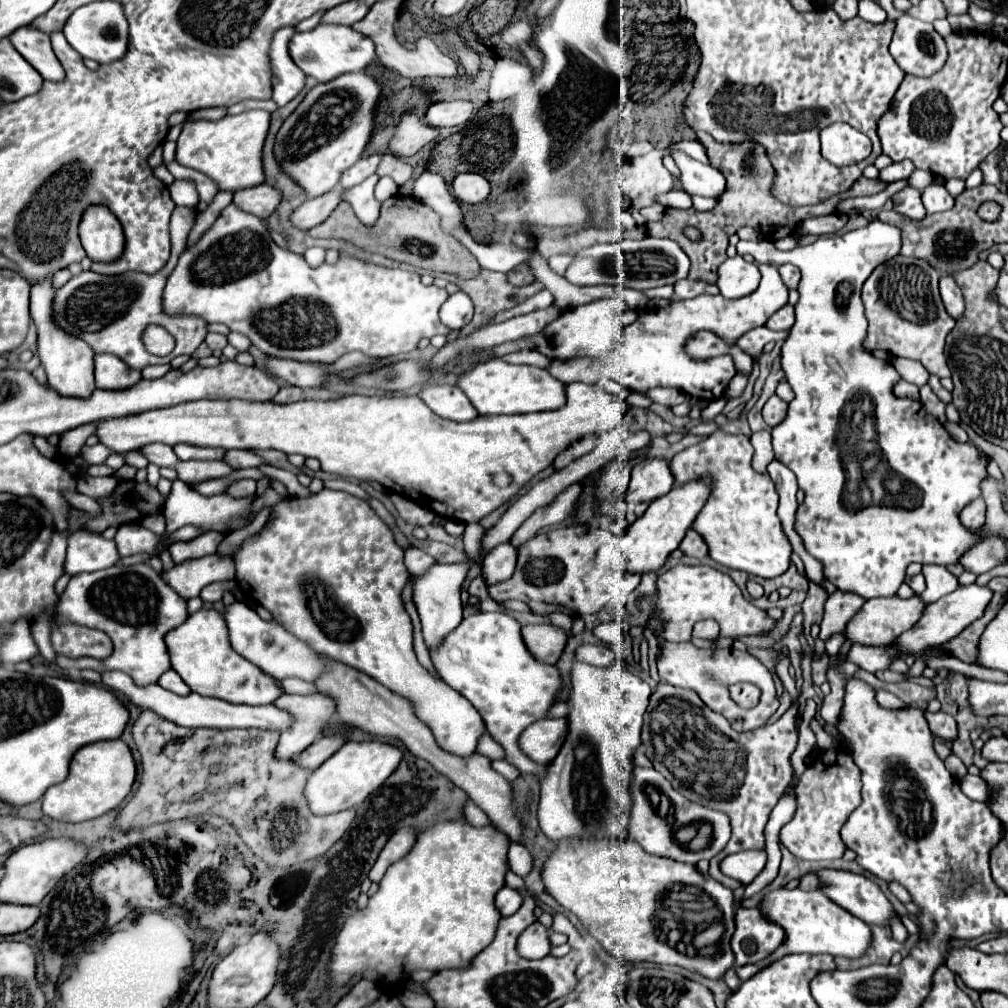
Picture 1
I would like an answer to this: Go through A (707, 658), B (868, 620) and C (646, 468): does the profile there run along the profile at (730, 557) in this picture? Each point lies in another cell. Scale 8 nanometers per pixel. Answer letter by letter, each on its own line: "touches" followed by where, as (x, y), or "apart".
A: apart
B: apart
C: touches (671, 473)

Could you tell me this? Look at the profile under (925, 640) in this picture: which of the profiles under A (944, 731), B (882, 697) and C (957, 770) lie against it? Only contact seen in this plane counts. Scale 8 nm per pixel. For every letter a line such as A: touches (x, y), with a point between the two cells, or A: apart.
A: apart
B: apart
C: apart

